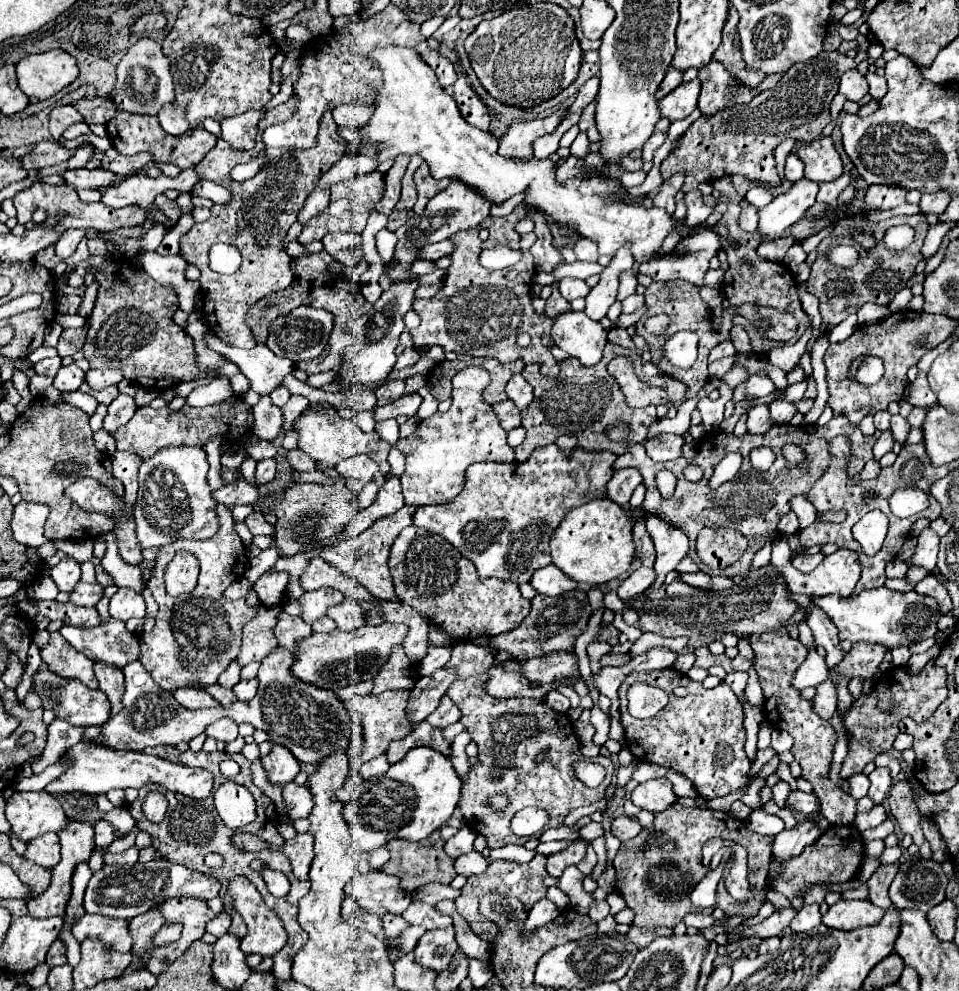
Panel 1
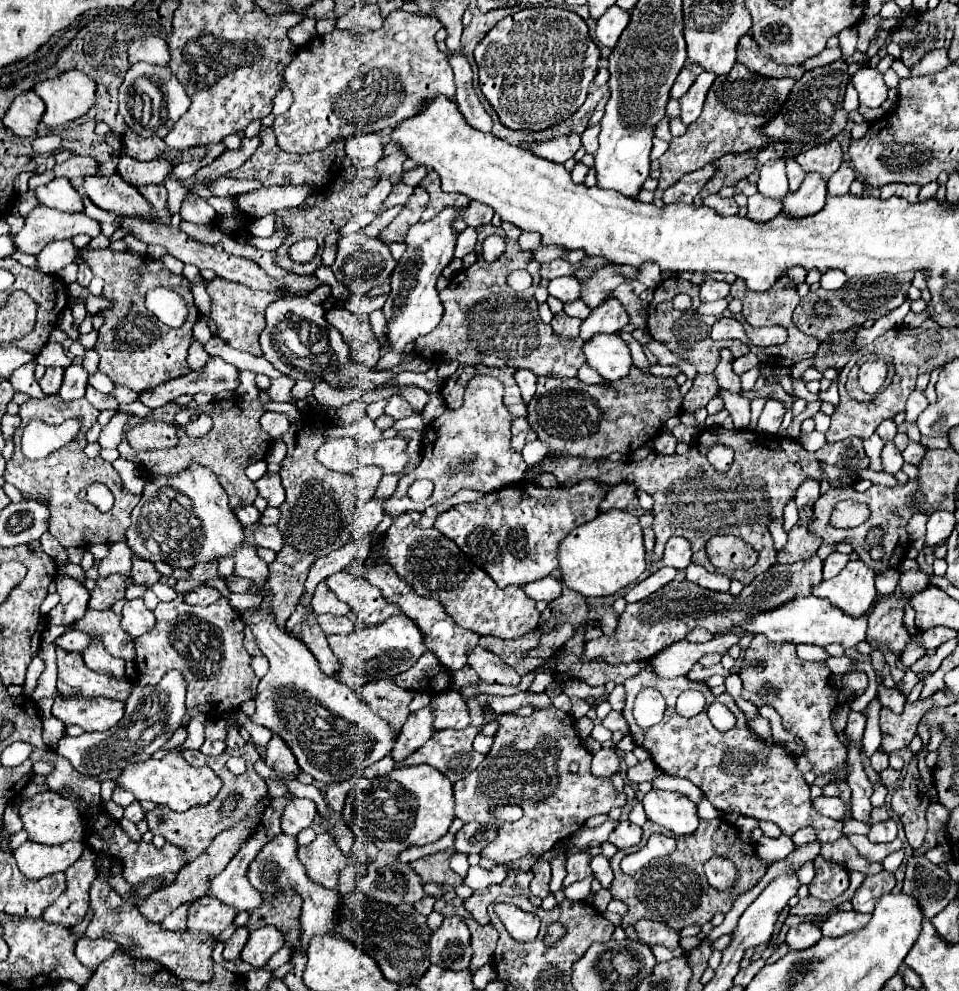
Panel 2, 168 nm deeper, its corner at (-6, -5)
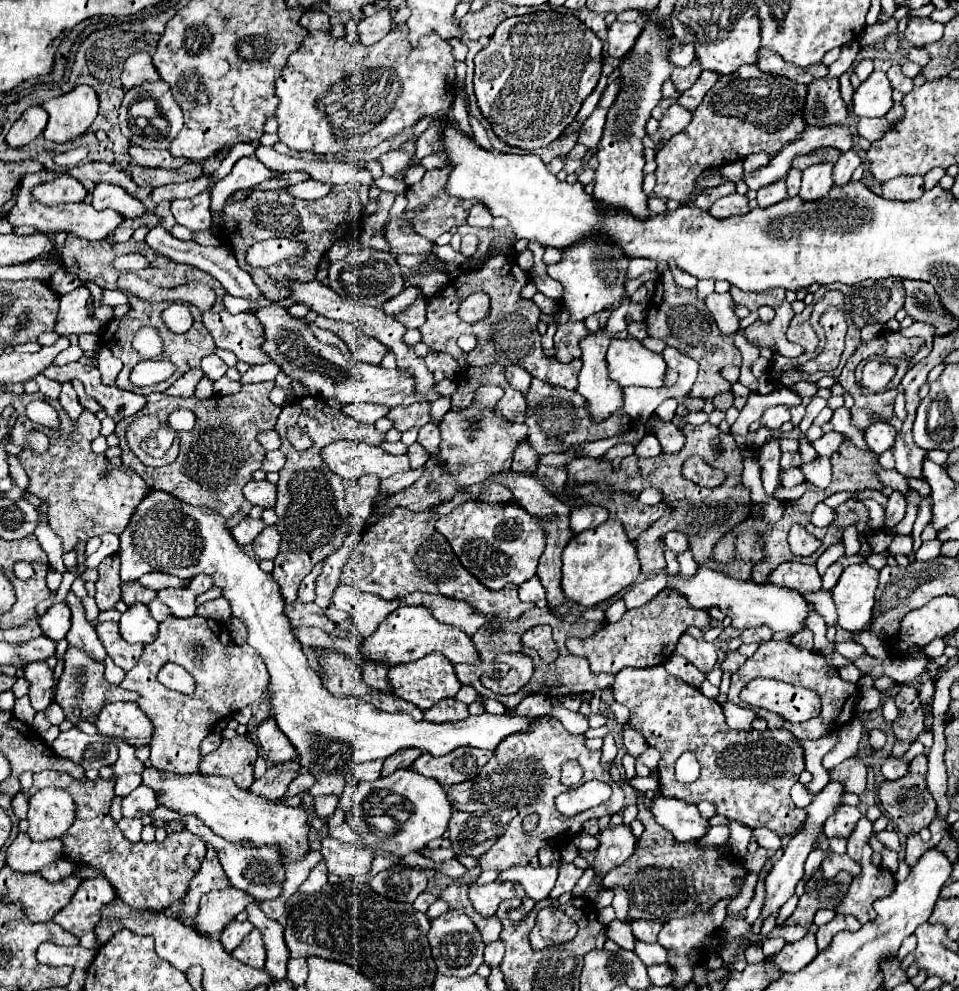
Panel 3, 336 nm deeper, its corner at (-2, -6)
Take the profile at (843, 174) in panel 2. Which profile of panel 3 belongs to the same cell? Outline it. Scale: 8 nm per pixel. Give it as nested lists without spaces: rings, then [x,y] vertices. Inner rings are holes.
[[[845,151],[841,153],[839,161],[835,163],[835,169],[833,169],[833,177],[835,177],[835,183],[837,185],[845,185],[851,181],[851,175],[853,171],[861,165],[861,157],[857,151]]]

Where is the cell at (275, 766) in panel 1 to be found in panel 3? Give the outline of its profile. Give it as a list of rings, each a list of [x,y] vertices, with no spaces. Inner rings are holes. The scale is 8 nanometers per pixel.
[[[267,717],[259,725],[257,739],[259,739],[265,759],[269,759],[273,763],[285,763],[285,761],[291,761],[297,757],[295,747],[289,743],[287,735],[277,727],[277,721],[273,717]]]

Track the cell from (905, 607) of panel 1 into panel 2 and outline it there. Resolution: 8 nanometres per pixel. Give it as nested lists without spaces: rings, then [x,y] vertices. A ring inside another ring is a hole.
[[[799,596],[789,604],[783,604],[771,612],[757,614],[753,620],[745,620],[741,628],[755,632],[755,634],[765,634],[773,642],[789,640],[793,644],[805,642],[805,644],[815,644],[815,646],[827,646],[827,644],[837,642],[843,648],[853,648],[855,644],[865,640],[865,632],[867,632],[865,618],[869,618],[869,612],[863,614],[861,618],[853,618],[845,614],[843,610],[837,610],[837,606],[833,606],[831,602],[825,602],[825,598],[817,598],[817,596],[801,598]]]

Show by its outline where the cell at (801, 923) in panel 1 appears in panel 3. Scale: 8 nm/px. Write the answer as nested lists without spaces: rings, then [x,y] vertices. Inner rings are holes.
[[[805,935],[801,941],[795,943],[787,943],[783,947],[783,951],[773,957],[771,961],[777,963],[785,973],[797,973],[801,971],[805,965],[809,965],[815,957],[817,957],[817,945],[815,945],[815,935]]]

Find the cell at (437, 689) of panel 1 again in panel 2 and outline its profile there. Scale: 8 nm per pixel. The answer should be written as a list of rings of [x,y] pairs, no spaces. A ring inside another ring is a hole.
[[[429,704],[417,712],[411,712],[409,720],[405,722],[405,726],[403,726],[401,734],[397,736],[397,742],[391,750],[393,760],[397,760],[397,762],[405,760],[411,752],[421,748],[431,734],[433,734],[433,708]]]

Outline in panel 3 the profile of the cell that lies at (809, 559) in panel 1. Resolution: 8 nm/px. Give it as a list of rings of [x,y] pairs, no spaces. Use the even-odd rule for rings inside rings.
[[[859,555],[841,557],[841,559],[835,561],[831,567],[827,567],[827,571],[825,571],[825,575],[823,575],[823,589],[825,589],[825,591],[831,591],[831,589],[837,585],[843,569],[849,567],[851,563],[859,563],[859,561],[863,561],[863,559],[859,559]]]

